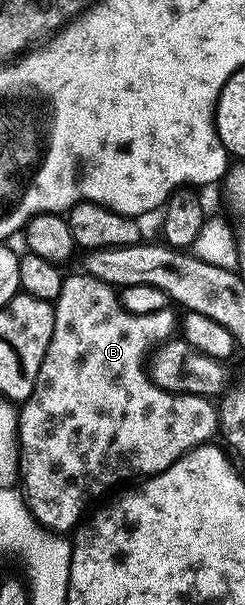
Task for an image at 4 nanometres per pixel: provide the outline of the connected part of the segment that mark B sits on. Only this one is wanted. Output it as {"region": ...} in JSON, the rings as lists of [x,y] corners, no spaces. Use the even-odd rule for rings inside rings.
{"region":[[[69,272],[65,274],[63,288],[59,288],[59,296],[53,311],[55,312],[55,328],[51,332],[51,344],[47,344],[47,356],[43,356],[43,364],[39,364],[39,376],[35,380],[32,396],[26,402],[20,403],[19,406],[17,416],[17,444],[21,455],[19,480],[23,485],[23,493],[37,522],[49,530],[69,532],[82,521],[83,515],[90,509],[89,501],[92,498],[107,493],[112,486],[119,485],[124,478],[144,480],[153,474],[171,468],[171,464],[175,464],[175,460],[179,460],[179,456],[183,456],[187,451],[193,450],[197,446],[206,445],[212,439],[209,437],[218,433],[219,427],[217,424],[217,406],[210,399],[200,398],[194,394],[172,394],[159,388],[149,379],[146,364],[147,355],[161,343],[168,342],[170,338],[174,337],[179,326],[178,315],[173,315],[172,309],[166,308],[150,314],[132,314],[121,305],[118,291],[114,287],[108,286],[106,282],[90,274],[84,272],[71,274]]]}

